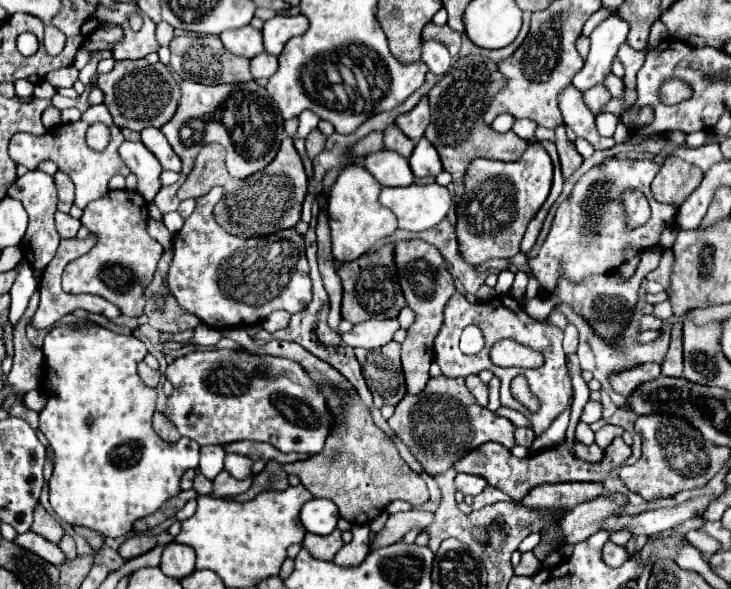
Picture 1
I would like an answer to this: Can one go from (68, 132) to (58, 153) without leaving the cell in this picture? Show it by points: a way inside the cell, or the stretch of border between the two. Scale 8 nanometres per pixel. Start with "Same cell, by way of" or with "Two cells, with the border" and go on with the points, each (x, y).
Same cell, by way of (67, 144)

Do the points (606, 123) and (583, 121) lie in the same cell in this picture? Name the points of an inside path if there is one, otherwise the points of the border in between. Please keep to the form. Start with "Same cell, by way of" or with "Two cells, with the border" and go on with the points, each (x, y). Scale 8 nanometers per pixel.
Two cells, with the border (596, 116), (596, 128), (599, 132), (599, 135), (602, 135), (603, 137), (613, 138)

